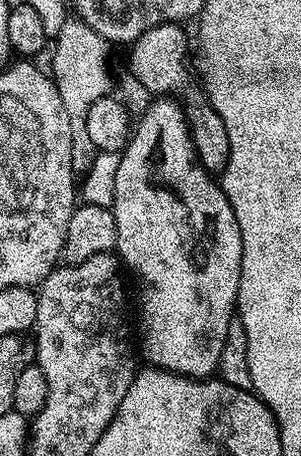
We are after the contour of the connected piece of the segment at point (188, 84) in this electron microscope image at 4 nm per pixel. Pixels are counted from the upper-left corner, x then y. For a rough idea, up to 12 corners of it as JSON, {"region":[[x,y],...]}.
{"region":[[181,23],[133,40],[129,77],[182,103],[196,156],[211,175],[229,164],[229,132],[184,64]]}

